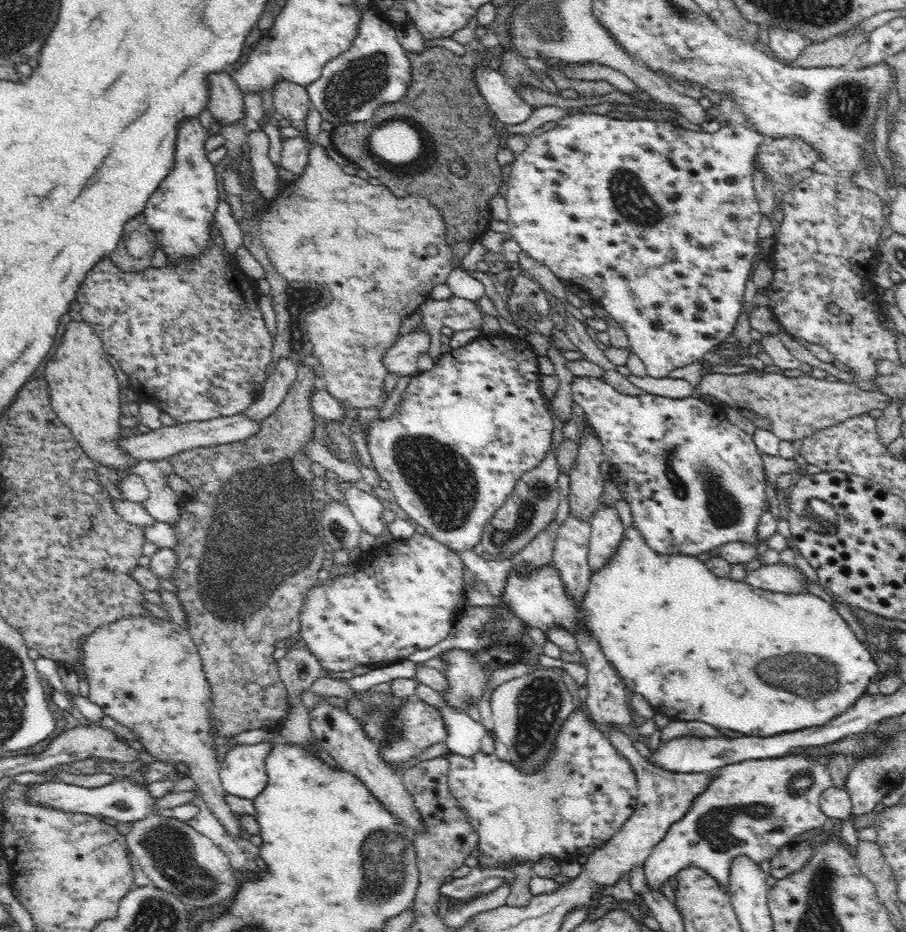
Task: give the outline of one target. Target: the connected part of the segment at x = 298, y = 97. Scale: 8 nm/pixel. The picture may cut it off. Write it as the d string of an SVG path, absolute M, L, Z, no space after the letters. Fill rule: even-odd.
M282 78L275 82L272 90L273 105L277 112L290 120L290 123L293 122L298 131L307 130L305 120L311 108L311 100L306 88Z

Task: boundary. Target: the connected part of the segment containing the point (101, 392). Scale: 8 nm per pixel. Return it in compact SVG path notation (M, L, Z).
M72 321L56 356L45 362L45 381L50 386L50 402L58 419L67 426L82 452L114 470L131 467L134 459L120 451L118 440L124 433L120 427L122 408L120 382L107 358L100 334L93 326Z

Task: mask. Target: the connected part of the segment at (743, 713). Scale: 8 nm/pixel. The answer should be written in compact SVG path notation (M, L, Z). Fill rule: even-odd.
M618 501L614 508L618 511L622 522L626 526L623 539L619 542L616 552L611 557L605 559L604 566L600 570L592 569L591 581L585 591L585 595L581 598L571 596L565 586L565 582L561 579L559 570L551 563L534 569L528 574L512 571L506 584L500 594L500 602L502 606L496 606L494 609L495 620L484 626L484 646L476 651L465 651L462 649L450 649L442 656L444 676L448 679L448 688L443 693L444 701L462 713L468 715L471 706L480 704L486 700L488 696L496 688L491 686L491 681L497 677L506 677L508 674L516 673L518 670L515 666L521 666L521 655L530 652L530 648L526 646L526 638L530 637L528 630L538 628L542 632L546 632L550 626L564 626L568 633L574 632L574 628L582 624L584 630L588 630L588 635L594 637L594 641L598 642L600 650L609 660L611 665L617 670L619 676L625 682L630 693L641 694L656 710L664 716L678 721L698 721L706 723L720 730L729 730L732 732L740 732L743 735L753 737L771 737L789 733L800 729L819 727L828 724L833 718L846 712L860 697L867 693L868 684L874 676L880 676L883 666L879 663L877 653L872 649L868 649L868 645L864 645L860 638L856 637L856 633L852 630L852 626L848 626L848 622L844 620L844 614L840 614L840 610L836 610L836 605L830 604L820 599L820 594L813 594L812 590L808 592L800 592L800 594L782 594L774 593L761 588L756 588L751 584L736 579L723 579L716 576L705 563L695 556L688 555L667 555L656 552L647 543L643 534L637 530L634 525L634 516L632 516L632 508L626 501Z

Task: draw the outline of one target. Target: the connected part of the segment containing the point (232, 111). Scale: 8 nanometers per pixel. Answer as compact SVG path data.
M229 70L208 75L209 103L208 110L215 120L226 125L237 122L244 116L243 91L231 77Z

